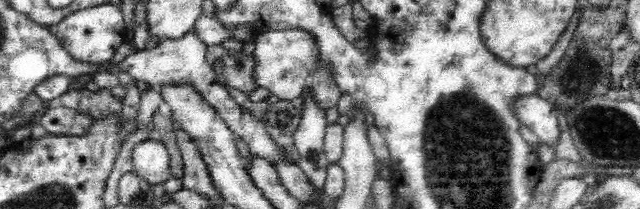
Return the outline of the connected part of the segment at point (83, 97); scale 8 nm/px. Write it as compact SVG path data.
M86 89L71 91L57 96L46 103L47 107L69 107L77 112L84 112L97 118L107 117L108 114L121 113L123 98L117 98L110 90L90 92Z

